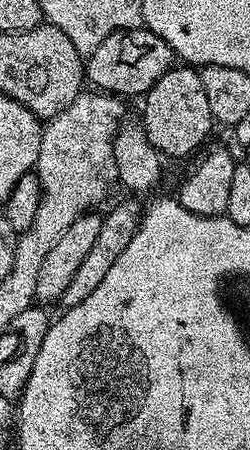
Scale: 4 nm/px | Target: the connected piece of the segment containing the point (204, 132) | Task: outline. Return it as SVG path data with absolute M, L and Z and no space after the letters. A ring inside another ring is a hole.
M175 65L152 85L152 89L144 96L146 104L142 107L141 126L146 133L146 140L150 142L158 152L166 155L190 155L210 135L210 127L215 126L212 117L212 109L208 109L208 97L204 94L204 85L200 85L198 71L190 65Z

